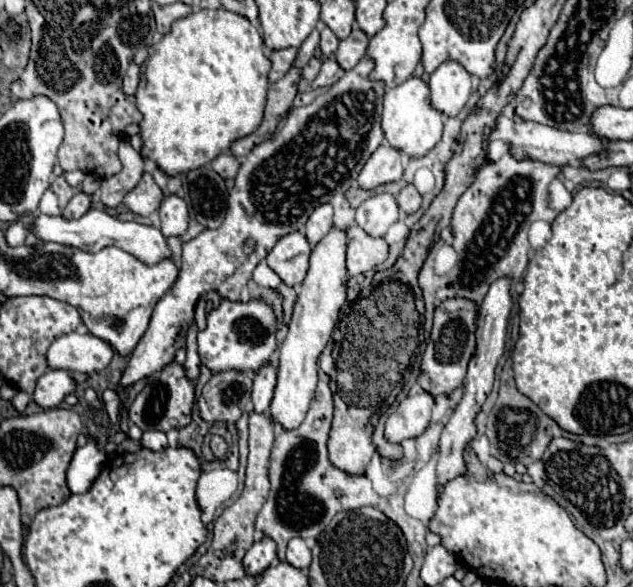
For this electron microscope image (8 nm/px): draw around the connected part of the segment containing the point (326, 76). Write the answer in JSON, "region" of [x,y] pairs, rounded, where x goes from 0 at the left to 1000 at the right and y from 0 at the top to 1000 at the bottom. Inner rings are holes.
{"region":[[[515,101],[515,104],[509,107],[509,118],[506,118],[502,131],[499,131],[490,145],[493,145],[496,152],[528,145],[528,141],[543,128],[543,124],[547,124],[547,121],[534,111],[534,104],[528,104],[528,101]]]}

